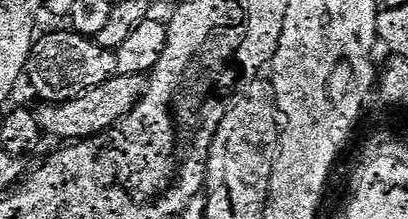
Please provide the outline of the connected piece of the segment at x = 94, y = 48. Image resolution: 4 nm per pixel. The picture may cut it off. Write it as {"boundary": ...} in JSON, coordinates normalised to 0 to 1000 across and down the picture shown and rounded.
{"boundary":[[[167,151],[93,169],[81,196],[81,233],[71,242],[66,374],[71,356],[103,470],[169,466],[289,342],[287,251],[275,224],[257,224],[201,155]]]}

